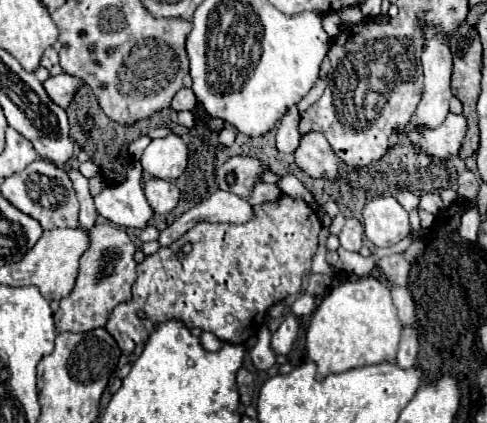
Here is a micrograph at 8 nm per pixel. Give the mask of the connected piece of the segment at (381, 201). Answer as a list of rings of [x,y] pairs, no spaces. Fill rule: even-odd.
[[[392,196],[374,198],[364,206],[364,232],[374,246],[390,248],[410,232],[408,212]]]

